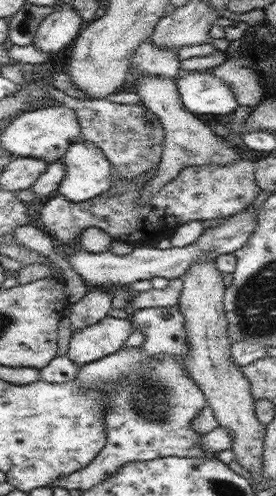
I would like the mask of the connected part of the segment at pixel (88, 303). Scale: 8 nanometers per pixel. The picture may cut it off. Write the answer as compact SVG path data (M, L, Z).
M92 286L92 290L86 290L86 296L82 296L76 304L72 304L66 312L70 330L78 332L90 324L98 324L102 318L106 318L108 310L112 308L112 296L104 290L104 286Z

